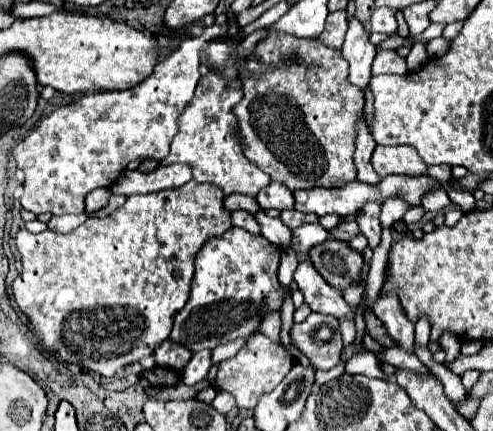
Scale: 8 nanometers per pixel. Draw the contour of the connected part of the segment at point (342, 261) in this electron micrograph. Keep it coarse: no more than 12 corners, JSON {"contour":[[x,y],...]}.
{"contour":[[326,240],[310,260],[338,290],[360,282],[366,264],[346,242]]}

